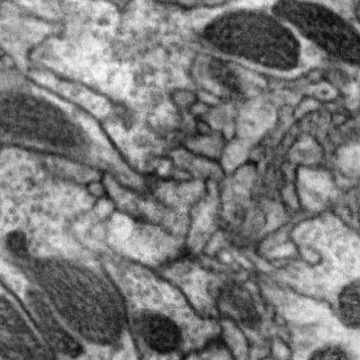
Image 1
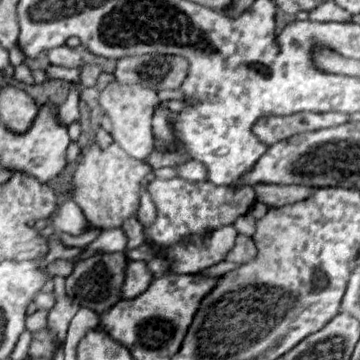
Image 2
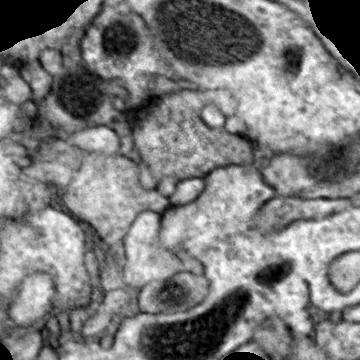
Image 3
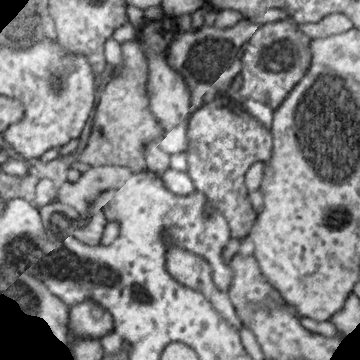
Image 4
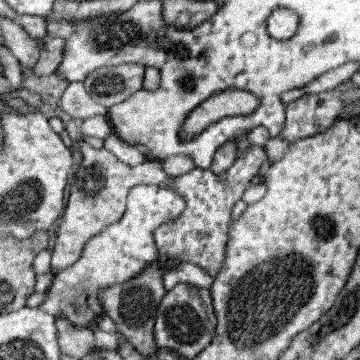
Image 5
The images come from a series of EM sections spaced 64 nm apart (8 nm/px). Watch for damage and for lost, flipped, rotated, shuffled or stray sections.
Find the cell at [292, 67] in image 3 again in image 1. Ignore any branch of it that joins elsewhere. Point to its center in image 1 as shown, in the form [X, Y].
[65, 288]

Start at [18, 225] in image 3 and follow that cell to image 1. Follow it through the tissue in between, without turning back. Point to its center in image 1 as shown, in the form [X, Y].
[318, 192]

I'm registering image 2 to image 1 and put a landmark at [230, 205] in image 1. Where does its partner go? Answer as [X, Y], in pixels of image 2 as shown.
[124, 191]

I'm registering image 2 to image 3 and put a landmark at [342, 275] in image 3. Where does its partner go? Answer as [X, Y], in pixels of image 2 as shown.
[316, 51]

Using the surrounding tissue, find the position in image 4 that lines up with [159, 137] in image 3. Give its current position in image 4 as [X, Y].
[215, 134]

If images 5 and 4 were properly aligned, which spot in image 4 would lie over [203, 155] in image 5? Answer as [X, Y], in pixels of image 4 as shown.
[191, 207]

